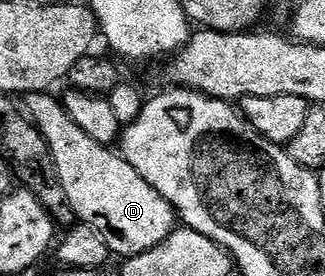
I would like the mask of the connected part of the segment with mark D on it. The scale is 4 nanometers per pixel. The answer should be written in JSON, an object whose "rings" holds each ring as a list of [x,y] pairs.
{"rings":[[[31,93],[25,96],[24,107],[40,129],[44,141],[48,141],[56,161],[58,180],[60,185],[64,185],[66,200],[75,216],[85,226],[96,229],[96,233],[104,237],[115,256],[140,255],[163,243],[176,230],[174,208],[168,201],[164,201],[164,197],[160,197],[160,193],[156,193],[152,185],[148,185],[148,181],[144,181],[144,177],[140,177],[140,173],[136,173],[136,169],[132,169],[132,165],[128,165],[128,161],[117,150],[100,145],[100,141],[92,141],[92,137],[88,137],[88,133],[84,133],[84,129],[80,129],[72,117],[68,117],[65,106],[59,100],[57,103],[52,96],[50,93]]]}

